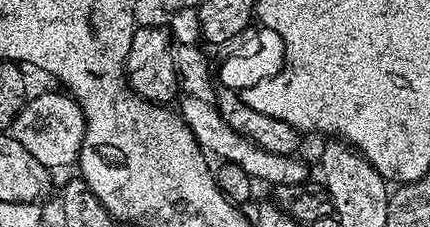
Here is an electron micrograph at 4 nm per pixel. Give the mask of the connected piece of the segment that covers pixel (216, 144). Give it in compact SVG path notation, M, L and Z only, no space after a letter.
M183 95L178 103L177 113L183 118L185 125L189 125L193 137L199 142L200 149L208 156L216 155L216 160L226 161L245 169L245 173L249 173L251 180L259 182L260 179L261 182L272 183L275 187L294 189L308 182L307 167L299 160L299 157L278 155L269 153L269 149L261 149L261 145L249 141L249 137L245 137L241 133L237 133L237 129L229 127L214 102L201 101L192 95Z

